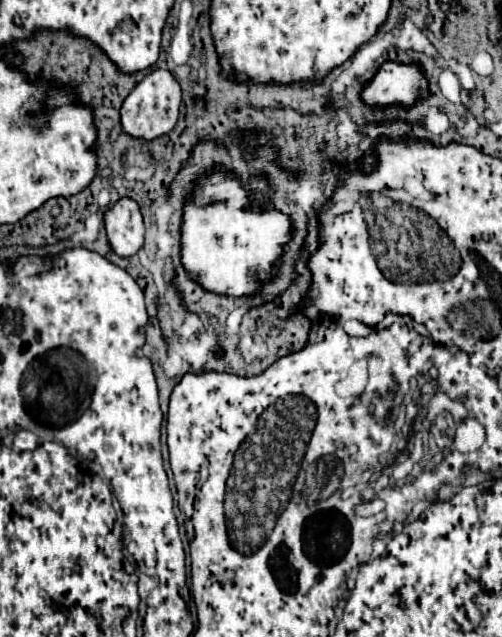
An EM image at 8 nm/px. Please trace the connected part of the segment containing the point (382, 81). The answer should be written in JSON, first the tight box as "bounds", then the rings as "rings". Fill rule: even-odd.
{"bounds":[362,62,428,106],"rings":[[[384,62],[378,74],[364,86],[362,100],[370,106],[402,104],[412,106],[420,96],[428,96],[428,82],[418,66]]]}

